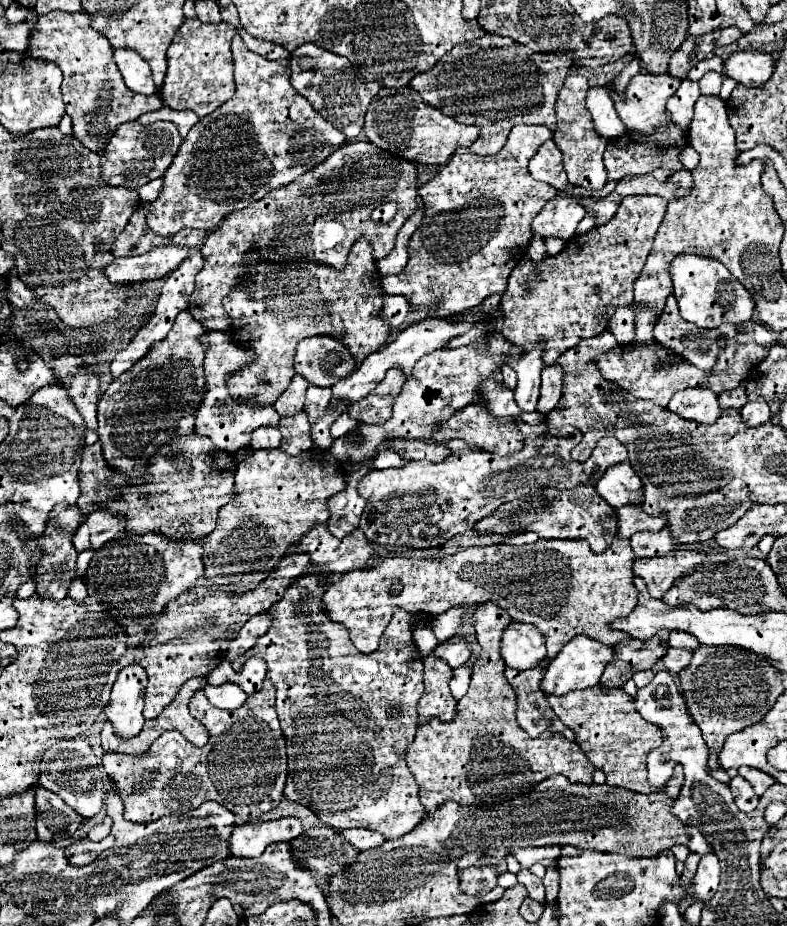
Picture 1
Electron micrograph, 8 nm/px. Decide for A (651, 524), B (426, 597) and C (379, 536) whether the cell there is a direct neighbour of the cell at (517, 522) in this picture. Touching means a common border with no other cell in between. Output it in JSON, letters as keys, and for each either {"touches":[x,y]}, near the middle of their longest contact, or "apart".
{"A":{"touches":[617,522]},"B":{"touches":[581,539]},"C":{"touches":[531,492]}}

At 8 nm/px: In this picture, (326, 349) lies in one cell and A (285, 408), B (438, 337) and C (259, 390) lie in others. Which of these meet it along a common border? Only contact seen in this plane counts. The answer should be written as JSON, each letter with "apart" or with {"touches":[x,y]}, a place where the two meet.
{"A":{"touches":[303,377]},"B":{"touches":[343,376]},"C":{"touches":[323,335]}}

